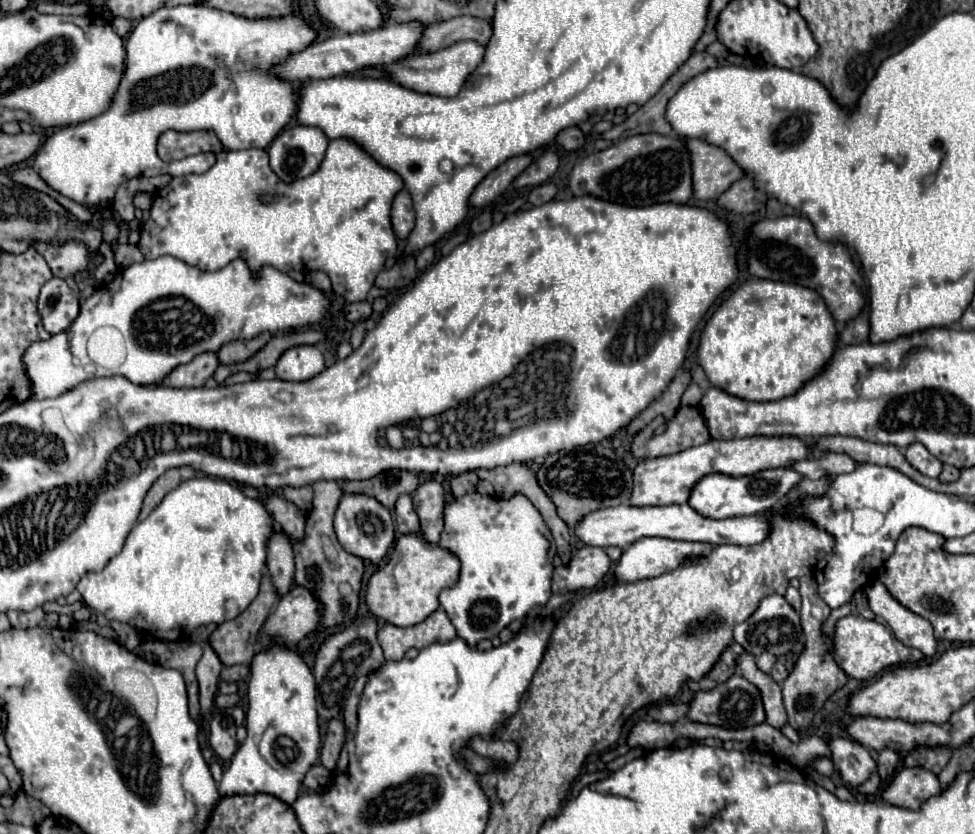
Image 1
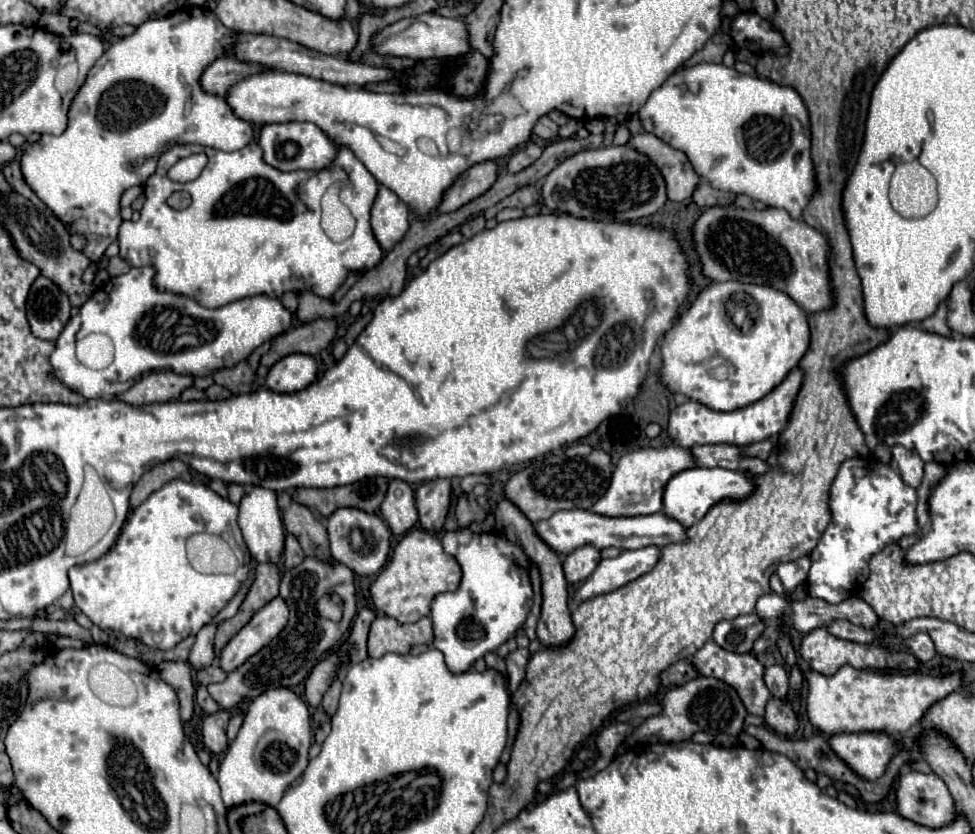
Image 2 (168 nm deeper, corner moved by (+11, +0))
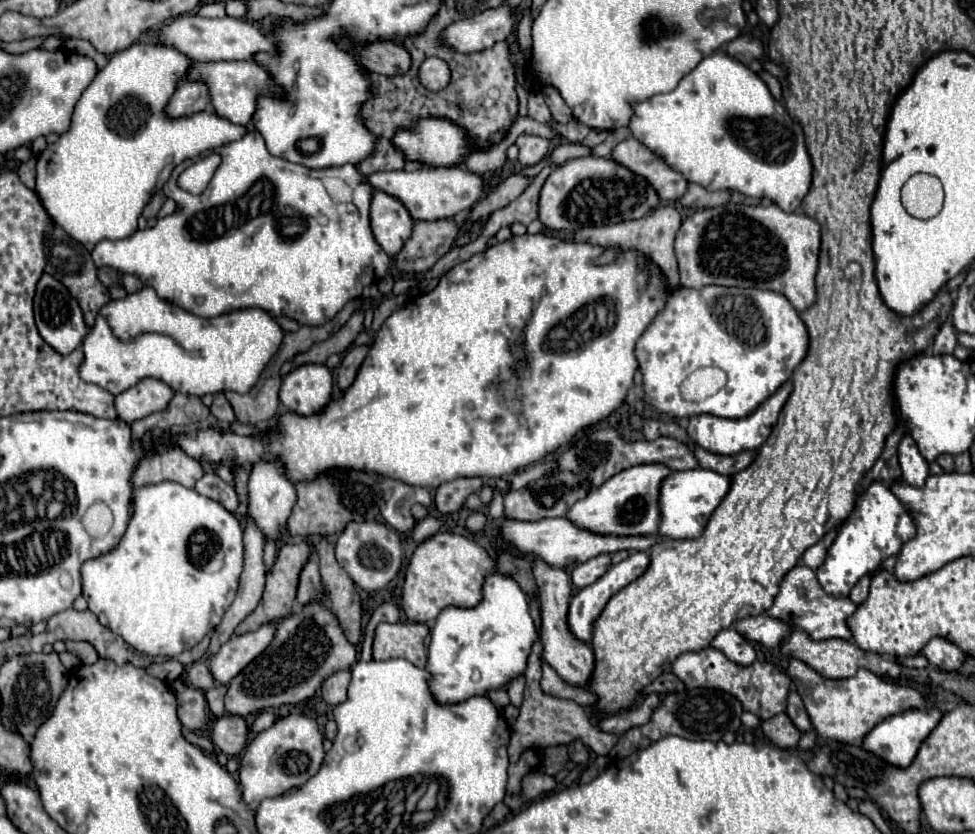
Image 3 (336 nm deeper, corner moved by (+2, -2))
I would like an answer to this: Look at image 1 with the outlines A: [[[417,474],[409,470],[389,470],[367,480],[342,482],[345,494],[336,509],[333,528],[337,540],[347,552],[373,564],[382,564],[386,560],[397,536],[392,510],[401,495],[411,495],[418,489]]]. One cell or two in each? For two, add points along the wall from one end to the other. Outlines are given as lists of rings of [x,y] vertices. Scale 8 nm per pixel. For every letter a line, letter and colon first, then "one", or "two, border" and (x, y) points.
A: two, border (345, 493), (357, 492), (372, 495), (391, 511)

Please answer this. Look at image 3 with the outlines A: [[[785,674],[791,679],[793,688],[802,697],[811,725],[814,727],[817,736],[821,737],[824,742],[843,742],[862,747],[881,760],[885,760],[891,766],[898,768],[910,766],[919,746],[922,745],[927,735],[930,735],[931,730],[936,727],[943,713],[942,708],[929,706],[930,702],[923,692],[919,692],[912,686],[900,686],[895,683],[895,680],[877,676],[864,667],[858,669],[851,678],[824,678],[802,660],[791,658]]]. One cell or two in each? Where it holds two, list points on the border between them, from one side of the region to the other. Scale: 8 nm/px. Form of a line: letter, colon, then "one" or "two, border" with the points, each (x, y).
A: two, border (930, 707), (908, 709), (882, 719), (863, 738), (861, 746)

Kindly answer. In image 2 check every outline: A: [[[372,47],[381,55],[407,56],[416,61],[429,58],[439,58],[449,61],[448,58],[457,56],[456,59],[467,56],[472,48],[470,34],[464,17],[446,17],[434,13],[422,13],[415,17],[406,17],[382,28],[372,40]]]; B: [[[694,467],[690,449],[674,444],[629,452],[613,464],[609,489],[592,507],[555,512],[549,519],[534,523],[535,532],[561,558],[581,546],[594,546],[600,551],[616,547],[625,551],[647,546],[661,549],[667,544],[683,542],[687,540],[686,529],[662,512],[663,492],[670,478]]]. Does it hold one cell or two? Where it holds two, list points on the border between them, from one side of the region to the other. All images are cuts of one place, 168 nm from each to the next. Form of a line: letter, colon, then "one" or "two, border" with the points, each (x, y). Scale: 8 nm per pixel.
A: one
B: two, border (587, 509), (608, 516), (647, 515), (656, 511), (661, 512)

